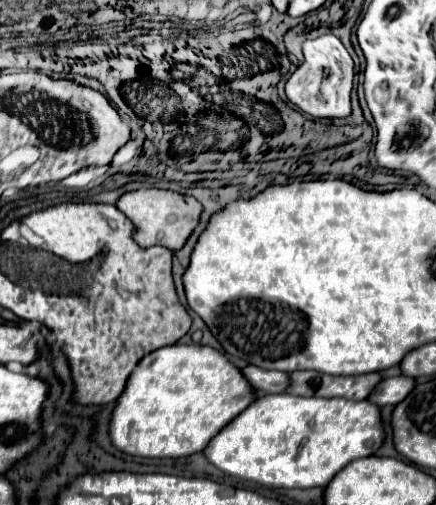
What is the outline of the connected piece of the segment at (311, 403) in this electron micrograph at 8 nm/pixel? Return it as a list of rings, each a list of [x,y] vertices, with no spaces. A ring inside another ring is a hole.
[[[267,394],[255,398],[215,434],[203,456],[225,474],[273,488],[325,488],[351,460],[371,456],[383,442],[379,408],[367,400],[301,398]]]

